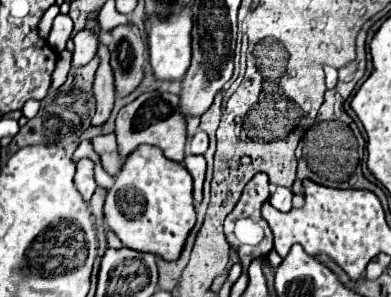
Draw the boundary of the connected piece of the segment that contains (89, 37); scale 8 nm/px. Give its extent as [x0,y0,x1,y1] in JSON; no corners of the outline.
[72,28,98,66]

